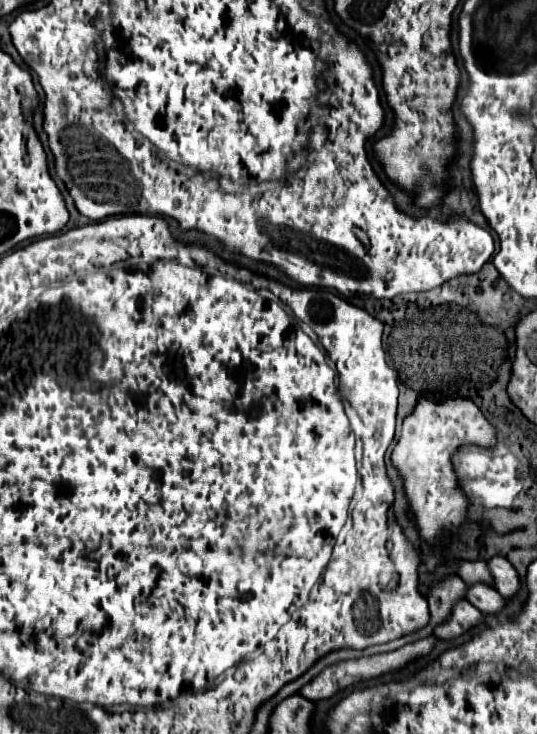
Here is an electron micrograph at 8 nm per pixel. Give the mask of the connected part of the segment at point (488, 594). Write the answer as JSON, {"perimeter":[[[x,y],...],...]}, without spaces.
{"perimeter":[[[475,584],[467,592],[467,600],[485,614],[499,614],[499,612],[503,612],[503,608],[507,604],[505,598],[495,588],[489,588],[485,584]]]}

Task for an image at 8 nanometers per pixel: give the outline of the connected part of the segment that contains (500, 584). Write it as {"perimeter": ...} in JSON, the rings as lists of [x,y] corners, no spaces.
{"perimeter":[[[495,556],[489,560],[489,570],[495,578],[495,588],[505,596],[505,598],[513,598],[519,590],[521,590],[521,582],[519,582],[519,574],[517,570],[511,566],[509,560]]]}

